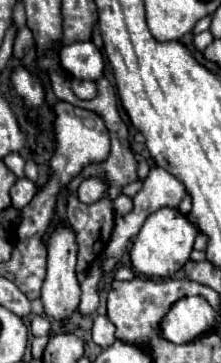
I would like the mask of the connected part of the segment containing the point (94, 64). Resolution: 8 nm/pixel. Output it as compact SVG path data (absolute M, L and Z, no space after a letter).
M91 41L63 45L59 51L61 67L77 79L97 81L103 75L103 55Z

